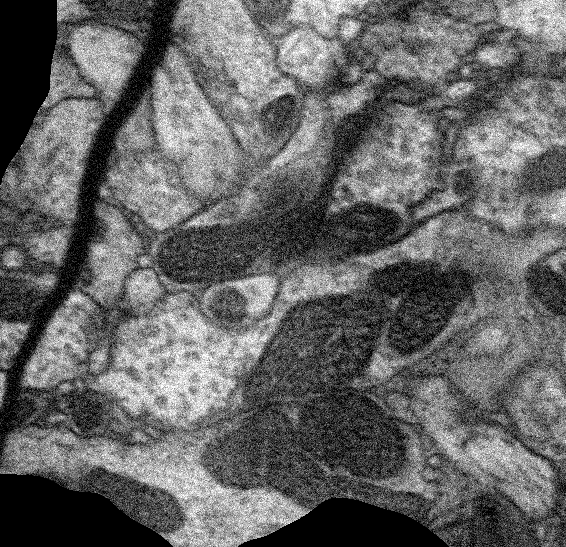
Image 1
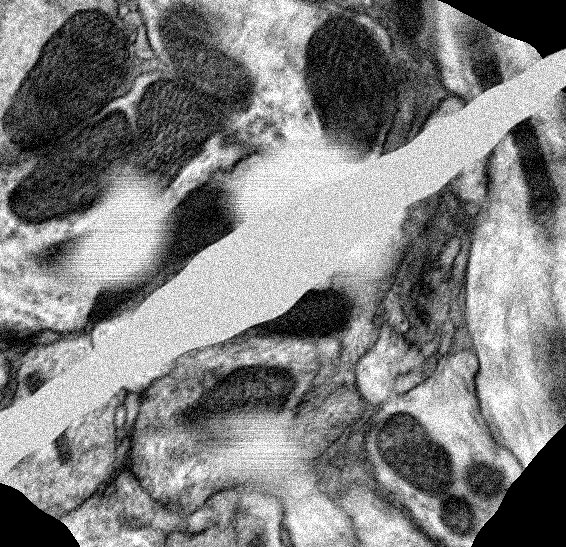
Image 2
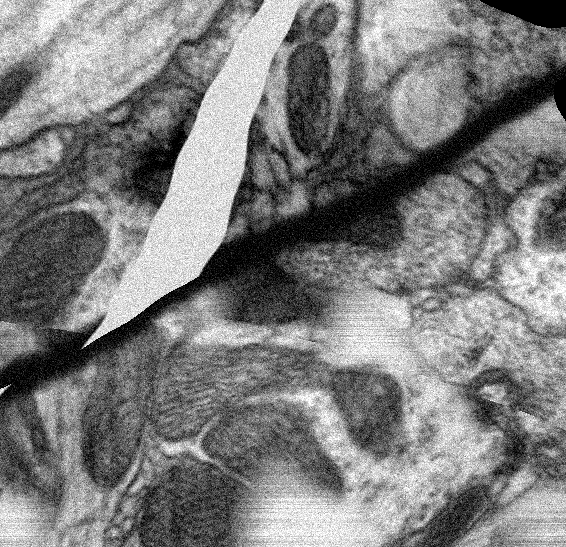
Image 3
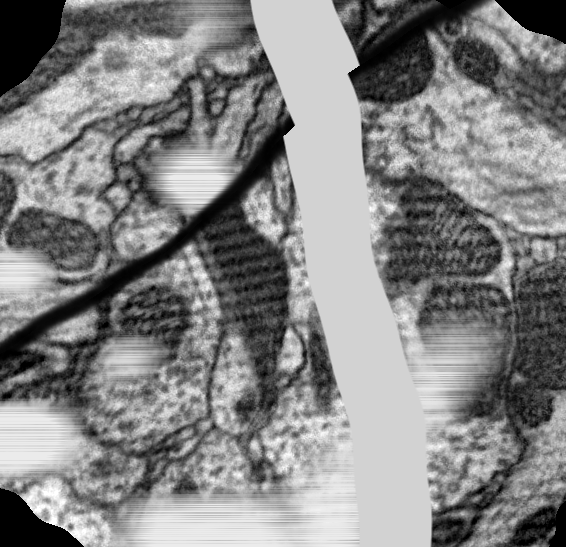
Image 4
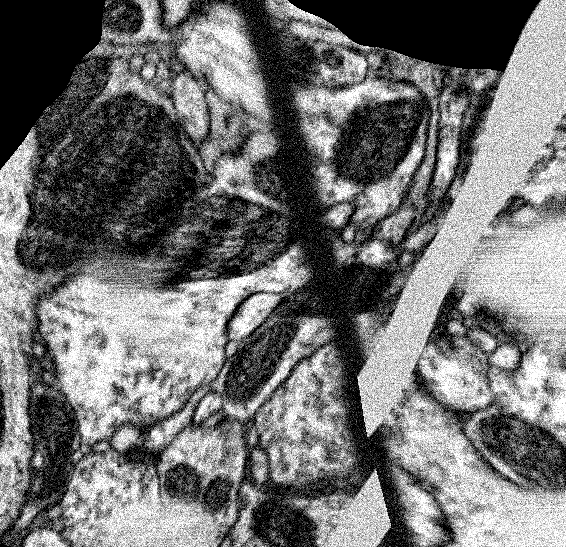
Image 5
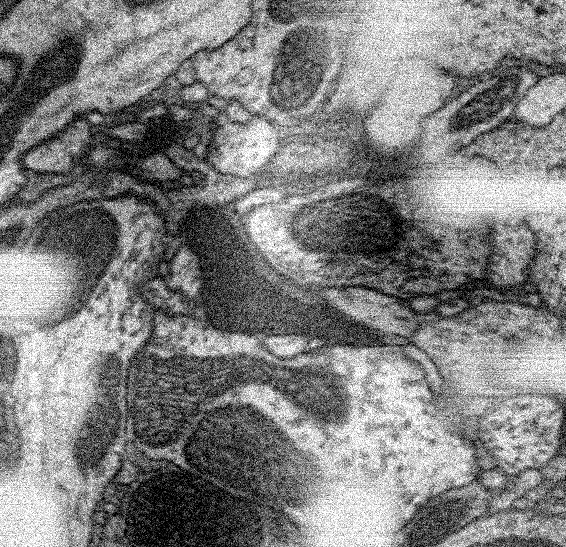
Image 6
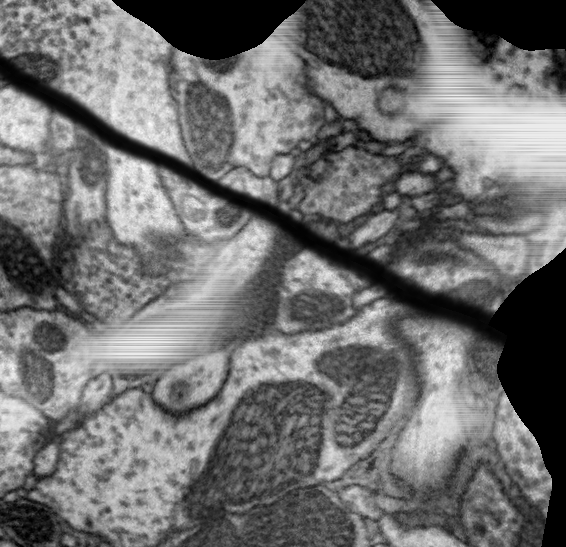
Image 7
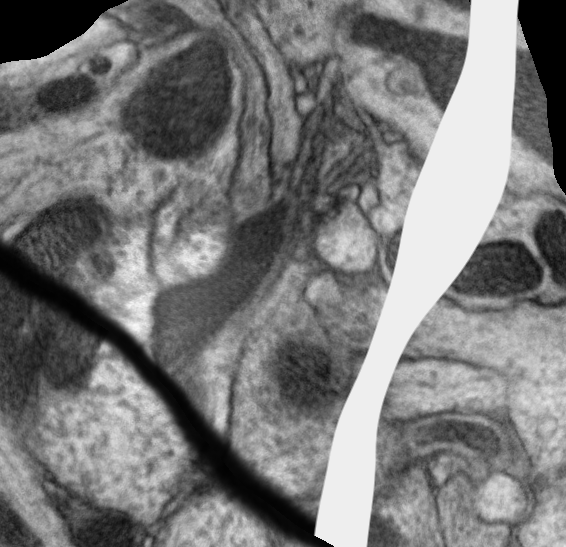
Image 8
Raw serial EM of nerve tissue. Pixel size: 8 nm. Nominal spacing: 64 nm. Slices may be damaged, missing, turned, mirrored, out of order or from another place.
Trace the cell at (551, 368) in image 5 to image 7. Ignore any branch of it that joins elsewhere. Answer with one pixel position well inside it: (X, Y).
(240, 99)

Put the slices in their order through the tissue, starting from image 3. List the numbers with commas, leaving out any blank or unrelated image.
3, 2, 6, 4, 8, 5, 7, 1

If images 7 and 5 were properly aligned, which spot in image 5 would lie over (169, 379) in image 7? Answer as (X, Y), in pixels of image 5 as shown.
(241, 332)

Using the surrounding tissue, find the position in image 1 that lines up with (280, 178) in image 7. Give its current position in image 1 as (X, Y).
(349, 42)

